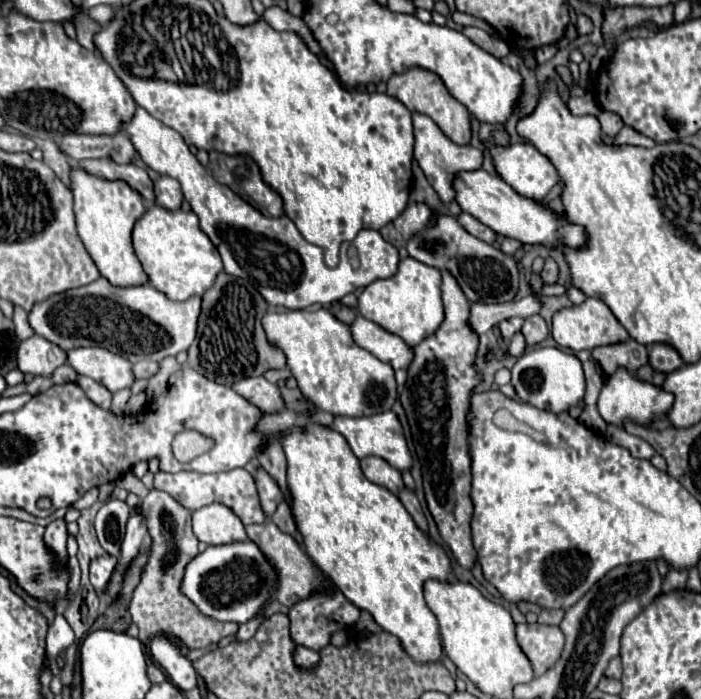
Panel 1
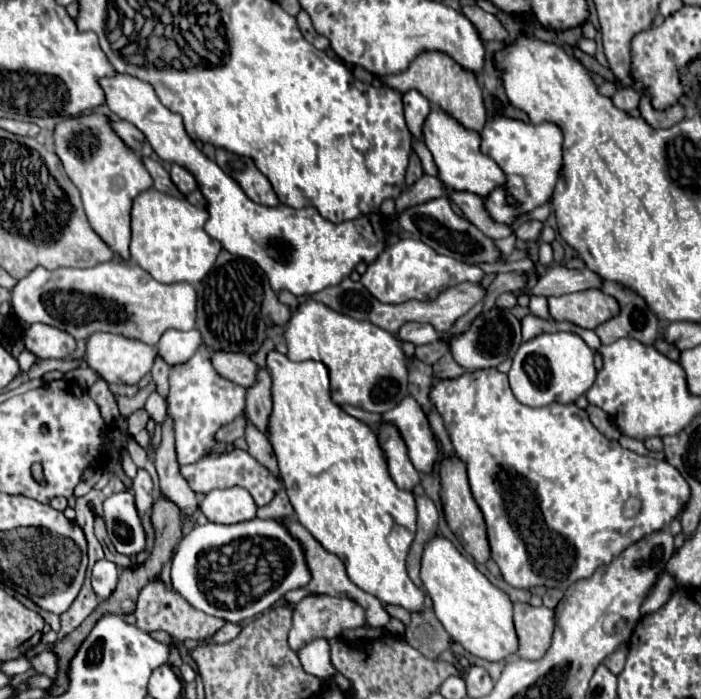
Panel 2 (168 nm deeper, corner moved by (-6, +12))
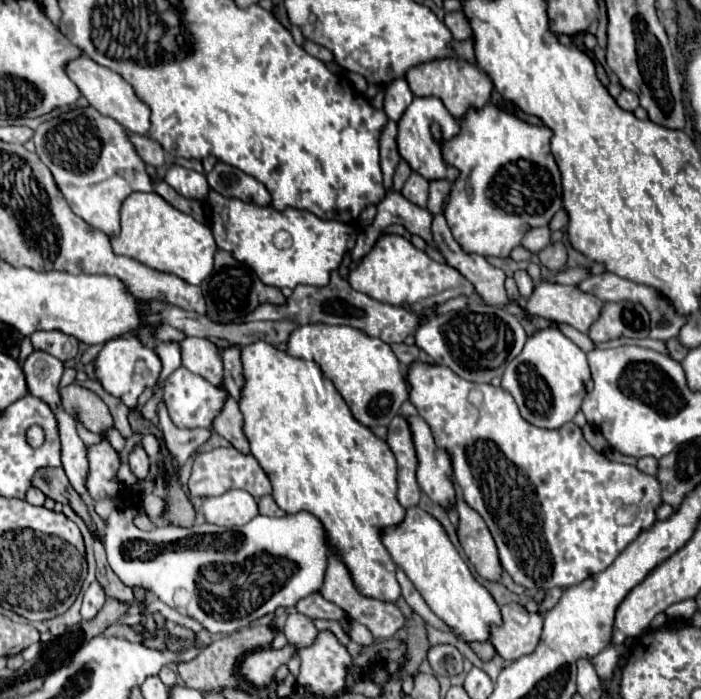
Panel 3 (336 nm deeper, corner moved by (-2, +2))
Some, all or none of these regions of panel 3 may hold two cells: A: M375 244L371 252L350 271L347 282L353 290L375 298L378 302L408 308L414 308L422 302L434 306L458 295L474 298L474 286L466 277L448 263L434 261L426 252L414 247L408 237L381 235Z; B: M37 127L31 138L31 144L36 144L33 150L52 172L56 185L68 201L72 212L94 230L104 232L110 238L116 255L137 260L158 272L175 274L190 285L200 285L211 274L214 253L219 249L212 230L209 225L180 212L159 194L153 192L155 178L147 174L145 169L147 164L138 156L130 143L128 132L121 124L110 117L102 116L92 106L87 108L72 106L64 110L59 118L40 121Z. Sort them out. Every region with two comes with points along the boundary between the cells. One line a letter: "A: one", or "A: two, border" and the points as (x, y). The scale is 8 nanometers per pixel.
A: one
B: two, border (152, 191), (134, 191), (121, 204), (119, 211), (120, 228), (117, 236), (110, 238)

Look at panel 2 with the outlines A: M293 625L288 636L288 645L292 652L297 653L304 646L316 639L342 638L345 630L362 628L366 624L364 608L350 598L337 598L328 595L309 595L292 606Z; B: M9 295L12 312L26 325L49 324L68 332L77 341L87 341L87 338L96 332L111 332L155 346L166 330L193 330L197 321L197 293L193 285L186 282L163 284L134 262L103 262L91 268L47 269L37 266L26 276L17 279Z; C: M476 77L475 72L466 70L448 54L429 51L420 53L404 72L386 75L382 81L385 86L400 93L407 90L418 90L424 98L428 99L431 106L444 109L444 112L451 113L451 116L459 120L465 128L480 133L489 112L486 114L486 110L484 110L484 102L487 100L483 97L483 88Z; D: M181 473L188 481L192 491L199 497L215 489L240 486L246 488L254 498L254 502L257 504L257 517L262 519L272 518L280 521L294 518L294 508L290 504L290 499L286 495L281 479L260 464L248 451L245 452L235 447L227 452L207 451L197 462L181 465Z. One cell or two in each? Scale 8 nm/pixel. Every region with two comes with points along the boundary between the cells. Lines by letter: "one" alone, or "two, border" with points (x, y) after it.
A: one
B: one
C: one
D: two, border (282, 487), (275, 492), (267, 503), (257, 507)

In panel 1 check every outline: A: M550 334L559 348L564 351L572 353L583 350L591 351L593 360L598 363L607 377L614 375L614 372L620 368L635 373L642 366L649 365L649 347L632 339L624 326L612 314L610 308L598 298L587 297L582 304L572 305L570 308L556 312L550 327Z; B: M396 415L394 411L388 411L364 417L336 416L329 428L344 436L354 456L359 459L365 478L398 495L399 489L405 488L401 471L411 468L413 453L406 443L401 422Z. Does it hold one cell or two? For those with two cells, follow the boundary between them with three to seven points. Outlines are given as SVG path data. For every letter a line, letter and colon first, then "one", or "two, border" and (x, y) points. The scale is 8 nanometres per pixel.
A: two, border (630, 337), (620, 343), (598, 345), (591, 351)
B: two, border (359, 459), (368, 455), (382, 457), (400, 471)

